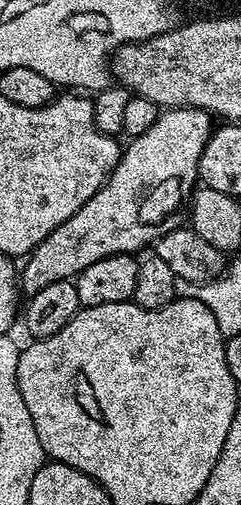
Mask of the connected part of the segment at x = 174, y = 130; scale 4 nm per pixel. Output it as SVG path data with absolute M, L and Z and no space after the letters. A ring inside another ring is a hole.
M172 109L160 112L157 123L153 123L153 127L149 127L149 131L145 131L145 135L140 137L132 137L126 142L125 148L120 152L117 167L109 175L109 179L99 188L97 195L93 195L93 199L89 199L89 203L85 203L85 207L81 207L81 211L77 211L77 215L73 215L69 219L65 219L65 223L61 223L61 227L57 227L57 231L53 231L47 236L43 242L37 246L32 253L22 262L21 265L21 289L24 294L32 295L37 291L41 291L41 287L49 287L49 283L57 283L58 281L66 281L79 276L81 271L85 271L85 267L89 267L93 263L97 263L97 259L105 259L112 257L118 253L138 254L138 249L154 246L155 242L160 241L166 233L180 228L181 221L179 216L184 216L185 206L190 202L191 194L197 188L199 181L199 161L203 158L203 150L207 148L207 142L213 136L212 114L207 113L204 109Z

